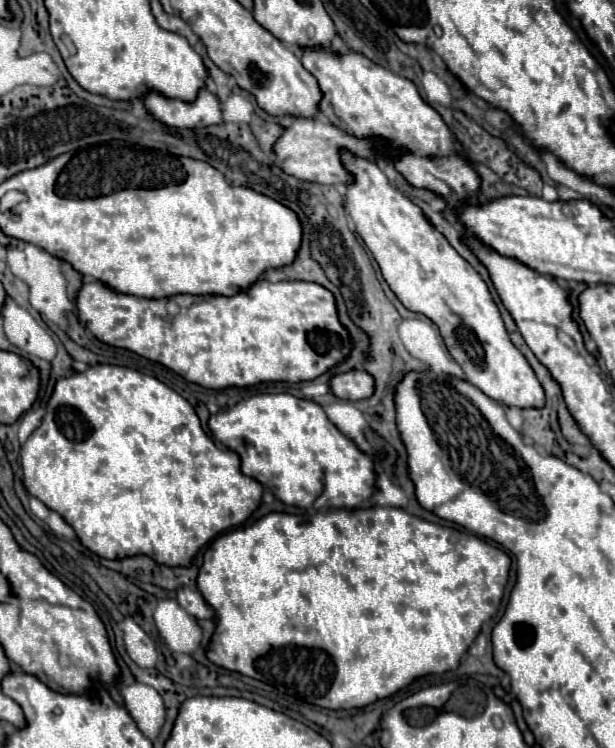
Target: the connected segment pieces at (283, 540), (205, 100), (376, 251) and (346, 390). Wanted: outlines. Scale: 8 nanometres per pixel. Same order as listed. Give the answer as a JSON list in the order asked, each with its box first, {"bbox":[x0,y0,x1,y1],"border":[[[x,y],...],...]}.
[{"bbox":[198,506,512,710],"border":[[[380,506],[366,510],[342,508],[342,510],[330,510],[326,514],[308,516],[308,520],[304,516],[272,512],[252,526],[236,528],[218,536],[204,554],[204,564],[198,574],[198,588],[204,600],[216,610],[218,618],[216,632],[210,640],[206,654],[214,664],[226,670],[262,680],[274,686],[278,692],[296,696],[308,704],[330,710],[362,708],[376,700],[396,694],[398,690],[406,688],[420,676],[442,674],[458,668],[460,658],[476,640],[484,620],[490,620],[498,612],[510,576],[510,564],[512,564],[510,556],[504,550],[488,544],[484,538],[478,538],[470,532],[462,532],[450,526],[440,526],[422,520],[400,508],[380,508]]]},{"bbox":[144,88,222,128],"border":[[[206,88],[200,90],[192,104],[164,98],[158,92],[148,92],[144,104],[156,120],[172,128],[198,128],[198,124],[218,124],[218,120],[222,120],[220,102]]]},{"bbox":[340,150,542,408],"border":[[[340,150],[340,158],[354,176],[354,182],[346,186],[344,208],[398,300],[440,328],[448,352],[466,372],[468,382],[486,396],[504,406],[542,408],[542,384],[520,350],[510,342],[498,306],[480,274],[426,220],[422,210],[388,182],[376,162],[348,150]]]},{"bbox":[332,370,374,402],"border":[[[366,370],[338,374],[332,378],[332,394],[350,402],[370,398],[374,394],[374,376],[370,376]]]}]

